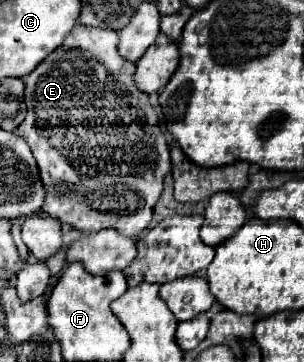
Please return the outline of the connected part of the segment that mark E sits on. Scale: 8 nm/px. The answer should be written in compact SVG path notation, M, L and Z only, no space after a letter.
M76 24L70 34L66 36L66 40L62 42L60 48L56 48L50 56L46 56L36 70L32 70L28 76L24 76L24 84L26 84L26 104L30 110L30 116L24 118L24 122L18 126L16 134L22 136L28 146L32 148L32 154L38 162L40 168L40 176L46 188L46 202L44 202L44 212L52 218L58 218L62 222L68 222L70 226L74 226L80 232L98 232L102 228L114 228L124 236L140 236L150 218L152 218L152 208L160 198L160 190L164 184L164 174L170 172L170 152L166 146L166 138L158 128L158 118L154 108L148 104L148 96L144 92L140 92L134 84L134 64L126 62L120 54L118 54L118 32L114 30L106 30L106 28L90 28L90 26L82 26Z

